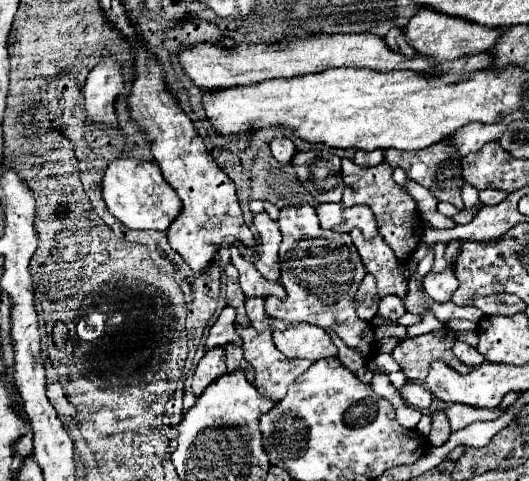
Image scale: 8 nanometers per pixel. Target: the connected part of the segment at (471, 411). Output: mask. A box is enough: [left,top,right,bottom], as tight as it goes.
[444,405,504,431]

